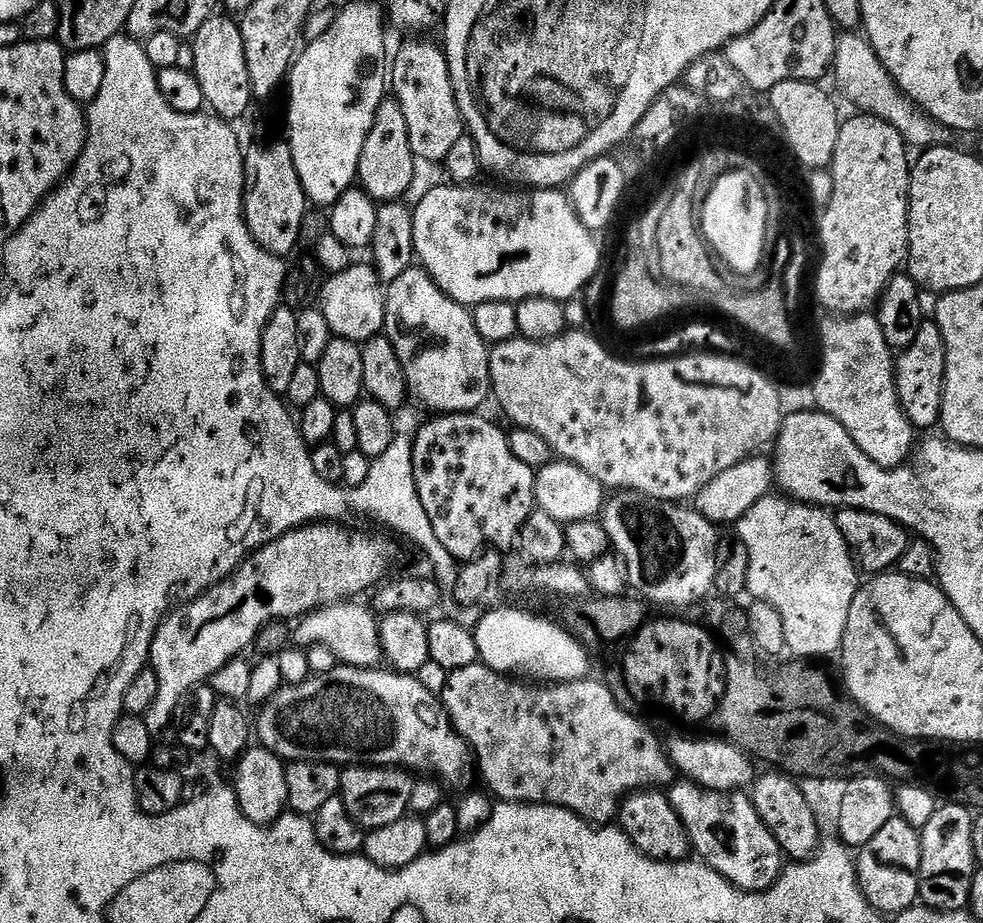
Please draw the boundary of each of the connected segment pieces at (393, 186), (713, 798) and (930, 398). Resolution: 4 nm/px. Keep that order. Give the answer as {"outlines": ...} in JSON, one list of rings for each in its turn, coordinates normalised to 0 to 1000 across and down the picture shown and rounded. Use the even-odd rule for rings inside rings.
{"outlines":[[[[393,106],[385,115],[380,137],[372,150],[372,158],[368,158],[366,172],[365,198],[384,219],[406,218],[415,208],[419,194],[423,191],[425,170],[419,164],[417,145],[413,132],[413,124],[402,106]],[[370,198],[370,199],[369,199]]],[[[692,843],[683,850],[679,865],[698,895],[703,918],[707,922],[709,919],[711,926],[750,962],[774,966],[783,962],[798,944],[800,924],[765,872],[764,861],[753,856],[727,858],[707,845]]],[[[941,349],[936,354],[932,367],[915,382],[911,390],[911,420],[916,424],[916,434],[933,465],[944,464],[956,454],[958,431],[960,430],[960,411],[964,380],[960,377],[960,361],[951,349]]]]}

